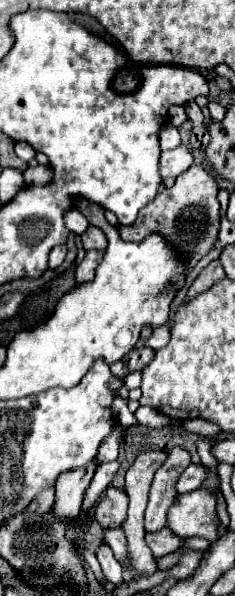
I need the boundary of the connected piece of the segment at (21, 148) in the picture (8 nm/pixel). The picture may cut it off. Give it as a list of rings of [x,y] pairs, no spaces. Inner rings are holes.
[[[18,142],[18,144],[16,144],[16,156],[18,156],[20,160],[24,160],[24,162],[30,162],[30,160],[34,160],[36,152],[34,152],[34,148],[32,148],[30,144]]]

